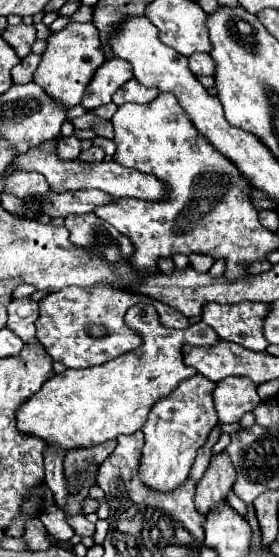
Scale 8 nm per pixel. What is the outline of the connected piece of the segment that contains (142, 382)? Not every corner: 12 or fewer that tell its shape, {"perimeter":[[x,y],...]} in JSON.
{"perimeter":[[147,303],[125,323],[141,347],[65,369],[17,411],[19,431],[65,451],[143,427],[197,375],[183,345],[203,321],[165,329]]}

